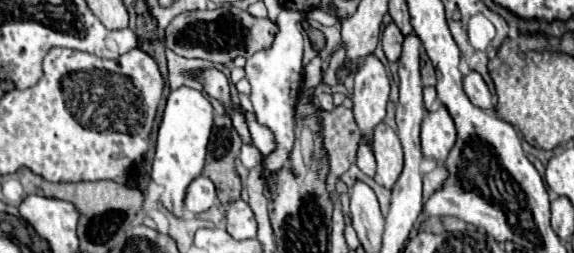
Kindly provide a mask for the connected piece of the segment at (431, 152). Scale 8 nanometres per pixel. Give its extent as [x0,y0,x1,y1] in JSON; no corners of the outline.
[421,106,455,162]

